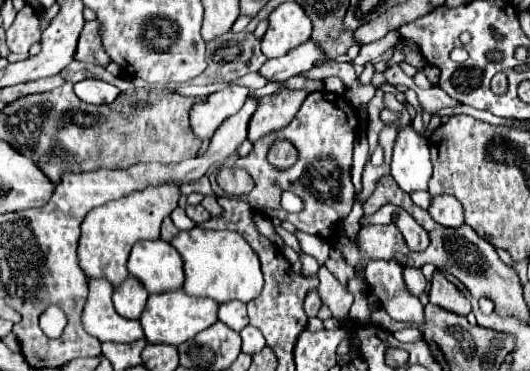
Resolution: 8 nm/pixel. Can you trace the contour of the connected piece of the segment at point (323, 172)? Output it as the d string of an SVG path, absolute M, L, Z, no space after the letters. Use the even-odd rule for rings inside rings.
M332 92L308 94L296 118L288 124L288 128L260 138L246 158L238 158L234 162L234 166L244 168L254 180L254 190L250 194L240 196L240 200L248 202L256 212L264 212L266 216L276 216L278 220L292 222L302 232L330 238L334 234L334 226L342 222L352 210L354 184L350 178L350 168L356 126L358 112L348 104L344 96ZM280 138L290 140L300 152L300 160L288 170L276 170L267 161L267 153L273 140ZM284 190L290 190L304 200L302 212L290 214L280 208L280 196Z

